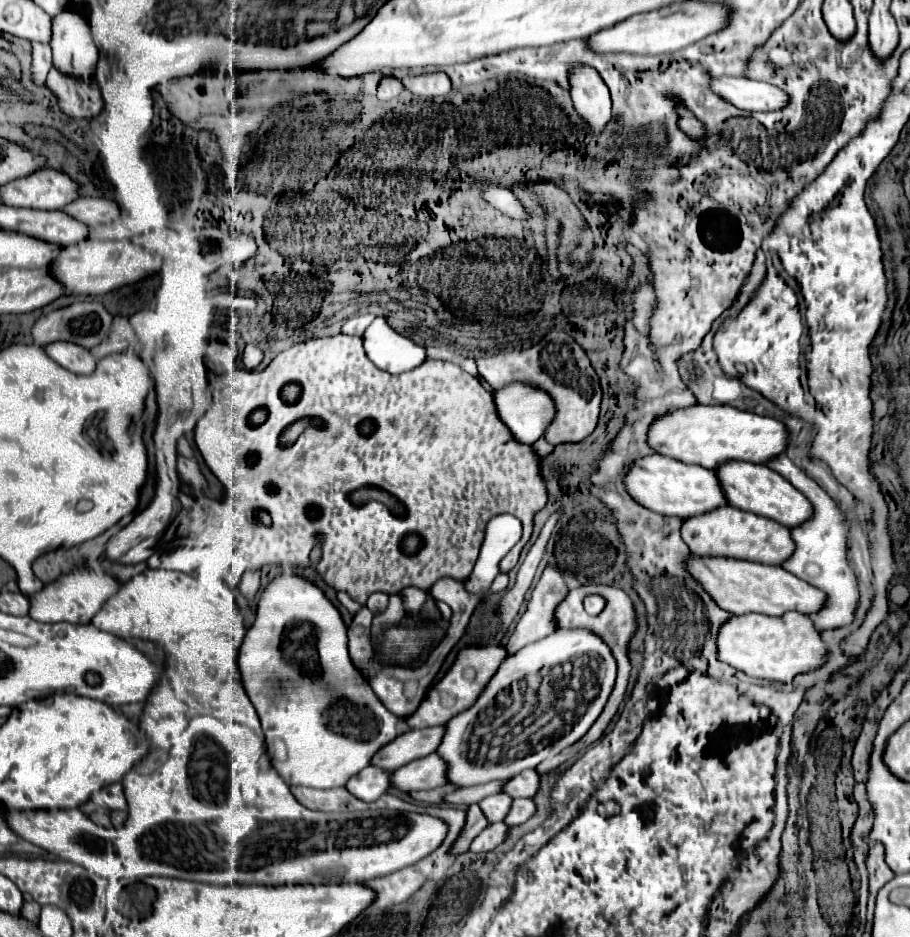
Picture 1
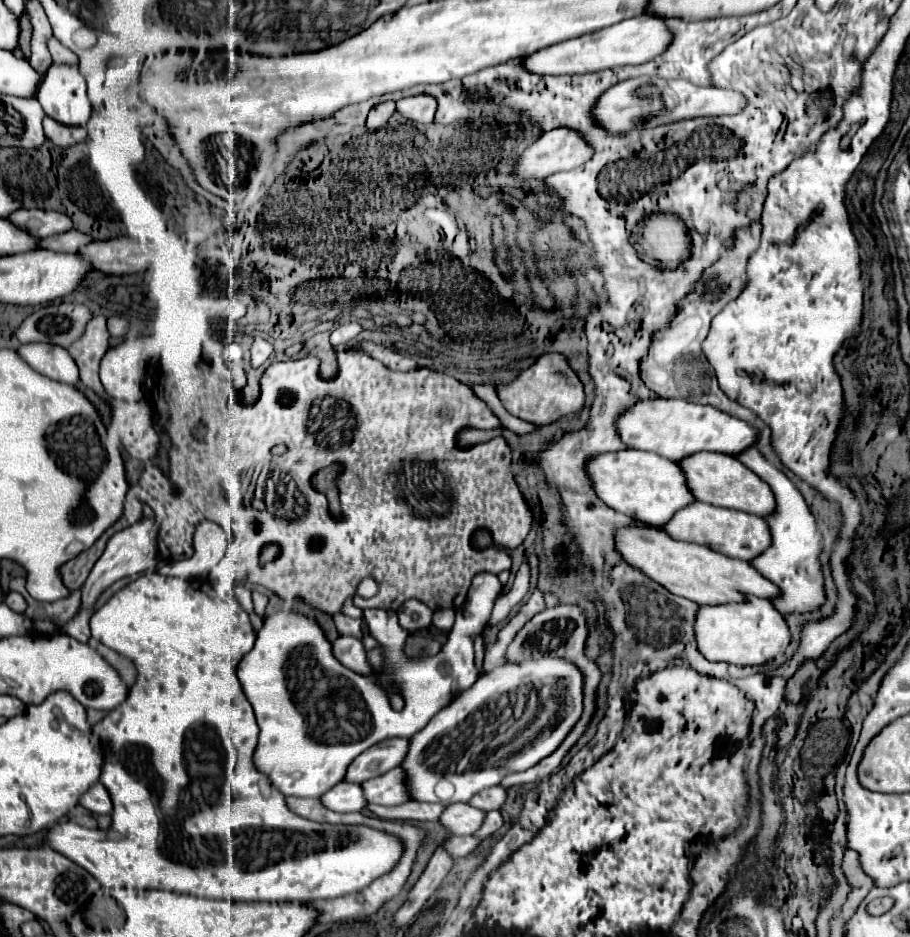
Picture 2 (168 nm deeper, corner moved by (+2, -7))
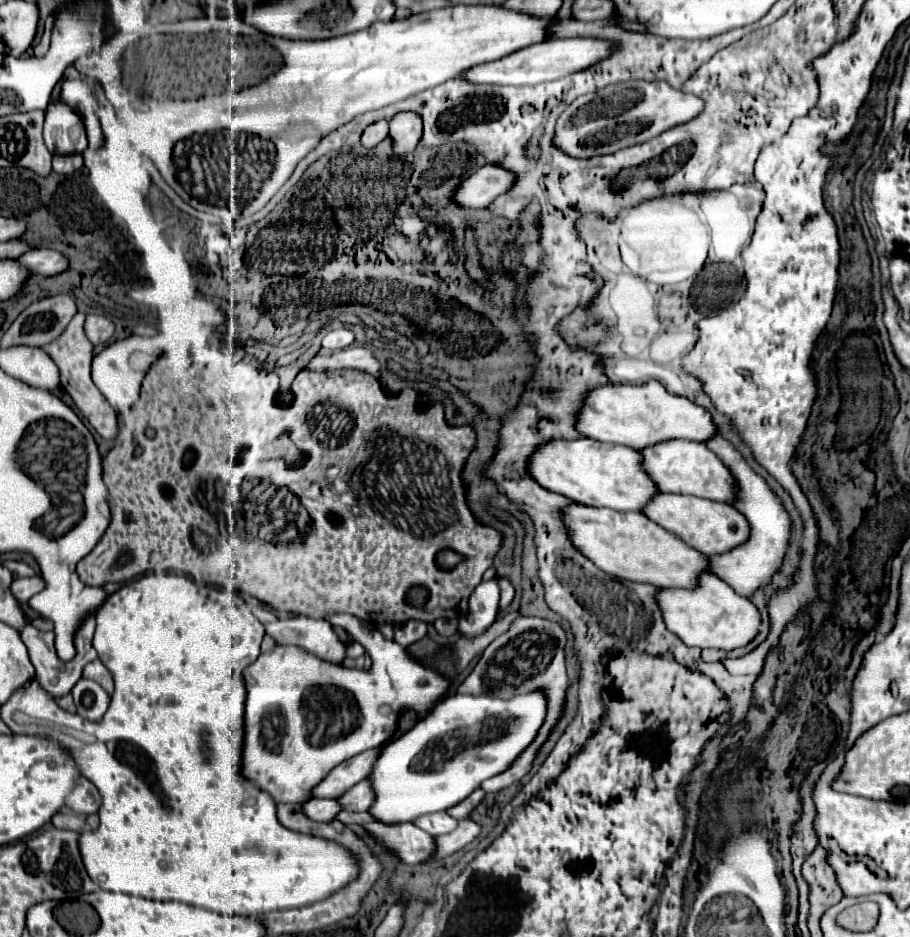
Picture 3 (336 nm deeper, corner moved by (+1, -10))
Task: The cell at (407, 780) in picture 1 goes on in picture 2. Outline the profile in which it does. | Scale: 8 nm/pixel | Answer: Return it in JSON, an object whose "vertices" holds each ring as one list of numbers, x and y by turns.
{"vertices":[[390,769,384,775,378,775,376,779,368,779,362,783,362,791,366,795,366,803,376,805,400,805,410,801,404,785,402,769]]}

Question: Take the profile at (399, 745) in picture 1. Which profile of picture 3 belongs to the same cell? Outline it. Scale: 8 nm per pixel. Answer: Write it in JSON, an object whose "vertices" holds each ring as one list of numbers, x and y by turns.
{"vertices":[[373,748,373,750,357,754,355,758,349,758,347,762,339,764,313,790,313,798,339,798,349,788,353,788,357,782,369,778,369,774,373,772,373,766,375,766,379,754,381,754,381,748]]}

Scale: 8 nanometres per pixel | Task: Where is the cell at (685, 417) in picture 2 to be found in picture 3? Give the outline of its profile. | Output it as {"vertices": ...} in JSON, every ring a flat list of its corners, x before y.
{"vertices":[[651,380,643,386,621,386,621,384,607,384,593,390,583,406,577,426,583,436,599,440,599,442,613,442,621,446,631,446,635,450,645,450,649,446,667,442,667,440,693,440,693,442,709,442,711,438,719,436,719,428,711,418,711,412,695,402,669,394,659,382]]}

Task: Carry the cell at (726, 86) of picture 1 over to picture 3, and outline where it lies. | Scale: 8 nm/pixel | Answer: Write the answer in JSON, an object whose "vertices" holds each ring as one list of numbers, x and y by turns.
{"vertices":[[629,80,611,84,599,92,579,96,559,116,555,126,555,144,575,158,613,154,615,150,643,144,661,132,697,118,705,110,699,96,685,94,665,80]]}

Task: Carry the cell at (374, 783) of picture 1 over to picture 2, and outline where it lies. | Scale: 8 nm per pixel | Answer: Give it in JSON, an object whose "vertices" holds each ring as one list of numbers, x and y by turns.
{"vertices":[[338,783,336,787,332,787,330,791,326,791,326,795,320,797,322,805,330,811,336,813,352,813,352,811,364,811,366,801,364,801,364,793,360,785,354,783]]}

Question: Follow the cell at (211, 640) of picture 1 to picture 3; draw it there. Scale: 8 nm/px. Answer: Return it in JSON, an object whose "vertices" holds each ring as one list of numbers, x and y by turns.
{"vertices":[[145,574,135,578,133,582,127,582,121,590,111,594,107,602,97,610,97,630,93,636,93,646,99,654,99,660,105,666,109,666,115,678,115,692,111,696,113,698,111,706,99,722,85,720,77,714,69,714,63,708,59,708,57,702,39,686,37,680,31,680,27,682,27,686,21,686,21,690,15,692,7,704,1,706,1,718,7,722,7,726,13,732,41,734,41,736,55,738,77,758,81,774,101,790,101,796,103,796,101,810,99,810,101,824,95,832,83,832,79,836,79,852,81,852,85,870,99,888,141,896,149,900,177,900,177,902,201,906,205,910,215,910,223,914,261,916,275,910,301,908,313,902,321,902,359,878,361,874,359,860,349,848,333,840,325,840,319,836,301,834,285,828,277,820,277,804,273,802,273,798,241,774,241,762,243,762,241,756,243,756,243,740,245,740,243,712,245,712,245,694,247,694,241,672,245,666,257,660,263,634,265,634,263,624,253,616,247,602,239,594,231,594,225,588,209,588,209,586,197,584,191,578,179,576,179,574]]}

